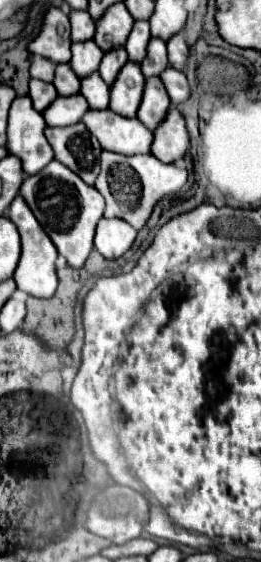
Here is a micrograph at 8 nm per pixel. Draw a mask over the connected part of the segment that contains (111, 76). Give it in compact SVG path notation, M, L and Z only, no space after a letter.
M123 47L111 49L109 53L105 53L101 67L99 67L99 75L103 77L103 81L111 87L115 83L115 77L119 75L119 69L123 69L123 65L129 61L127 51Z

